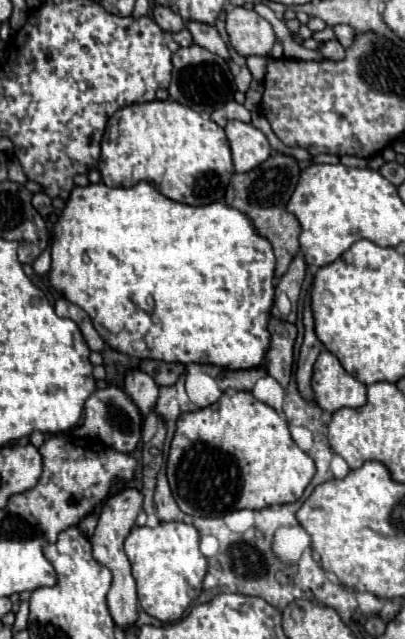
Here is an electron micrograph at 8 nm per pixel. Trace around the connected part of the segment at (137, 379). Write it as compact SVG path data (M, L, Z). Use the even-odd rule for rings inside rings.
M141 370L129 372L125 378L125 390L129 398L133 398L135 406L141 410L141 416L147 416L157 402L157 384L149 374L143 374Z

